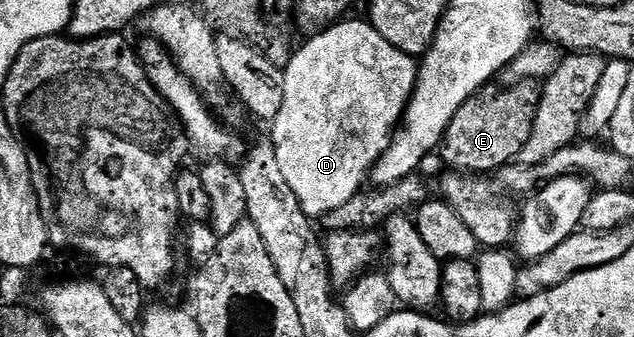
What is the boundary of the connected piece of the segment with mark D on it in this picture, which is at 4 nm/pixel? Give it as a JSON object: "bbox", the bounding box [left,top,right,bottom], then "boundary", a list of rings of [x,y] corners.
{"bbox":[271,21,419,220],"boundary":[[[338,21],[314,33],[310,42],[303,43],[301,47],[298,45],[292,51],[281,79],[283,104],[271,123],[271,145],[277,157],[280,181],[310,220],[320,219],[322,214],[352,200],[359,188],[357,178],[363,177],[365,170],[372,166],[374,169],[375,163],[384,154],[387,147],[385,130],[392,131],[398,125],[413,94],[413,83],[417,80],[419,69],[418,63],[412,62],[406,51],[387,44],[387,40],[383,40],[383,36],[379,36],[377,29],[368,21],[345,21]]]}

